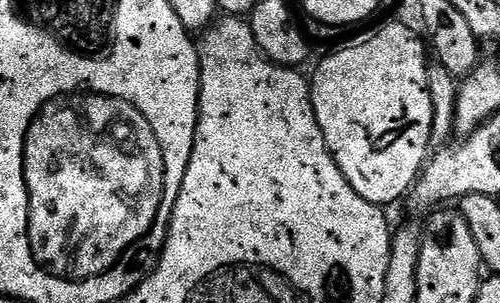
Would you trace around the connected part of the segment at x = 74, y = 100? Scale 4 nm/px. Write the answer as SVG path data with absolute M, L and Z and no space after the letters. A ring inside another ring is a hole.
M101 94L58 97L49 111L34 117L26 135L24 171L30 195L30 249L39 268L61 280L87 280L114 267L153 226L158 211L163 211L165 169L160 142L135 104Z

